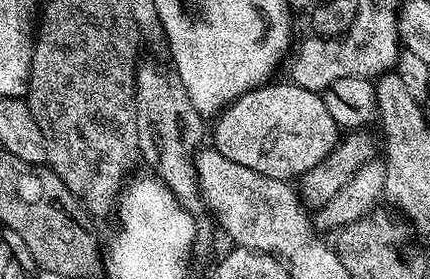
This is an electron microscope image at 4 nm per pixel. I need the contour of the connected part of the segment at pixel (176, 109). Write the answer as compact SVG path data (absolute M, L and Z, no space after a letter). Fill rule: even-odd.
M143 59L134 73L134 105L136 106L136 130L141 159L146 160L147 169L163 180L172 194L183 202L197 201L198 175L194 173L194 154L202 140L202 113L192 106L184 82L169 63Z

